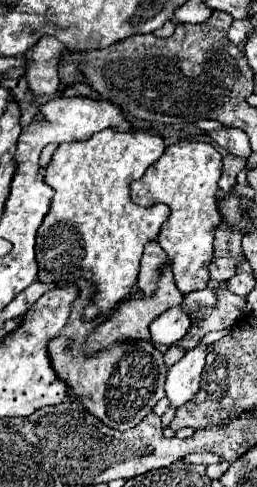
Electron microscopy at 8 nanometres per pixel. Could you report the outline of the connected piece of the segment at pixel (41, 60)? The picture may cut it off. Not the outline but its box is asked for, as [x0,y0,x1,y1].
[26,38,62,96]

